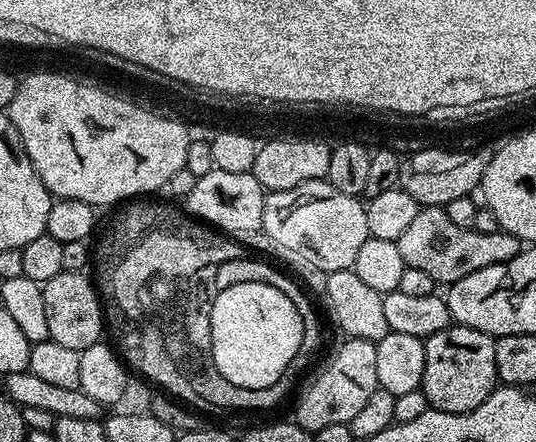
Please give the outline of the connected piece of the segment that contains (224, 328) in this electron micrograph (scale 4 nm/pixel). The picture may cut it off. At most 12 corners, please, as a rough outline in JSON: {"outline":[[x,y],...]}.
{"outline":[[243,284],[215,304],[214,371],[274,389],[300,355],[295,307]]}

